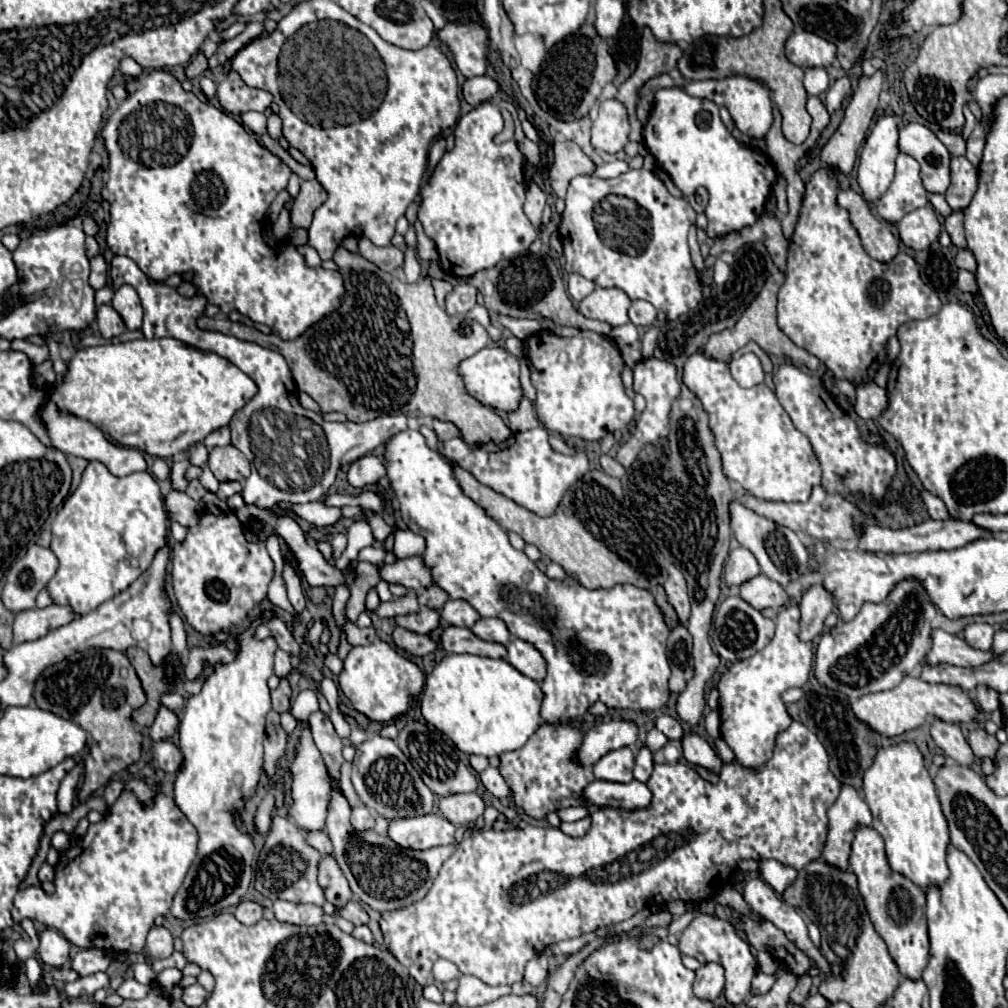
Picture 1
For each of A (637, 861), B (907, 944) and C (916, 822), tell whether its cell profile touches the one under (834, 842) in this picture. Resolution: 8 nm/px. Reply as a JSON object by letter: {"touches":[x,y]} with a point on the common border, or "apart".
{"A":{"touches":[828,820]},"B":{"touches":[852,840]},"C":{"touches":[868,807]}}

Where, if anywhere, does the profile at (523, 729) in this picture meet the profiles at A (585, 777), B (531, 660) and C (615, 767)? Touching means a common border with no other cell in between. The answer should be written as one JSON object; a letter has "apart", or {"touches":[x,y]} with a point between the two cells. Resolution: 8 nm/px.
{"A":{"touches":[524,744]},"B":{"touches":[521,672]},"C":"apart"}

